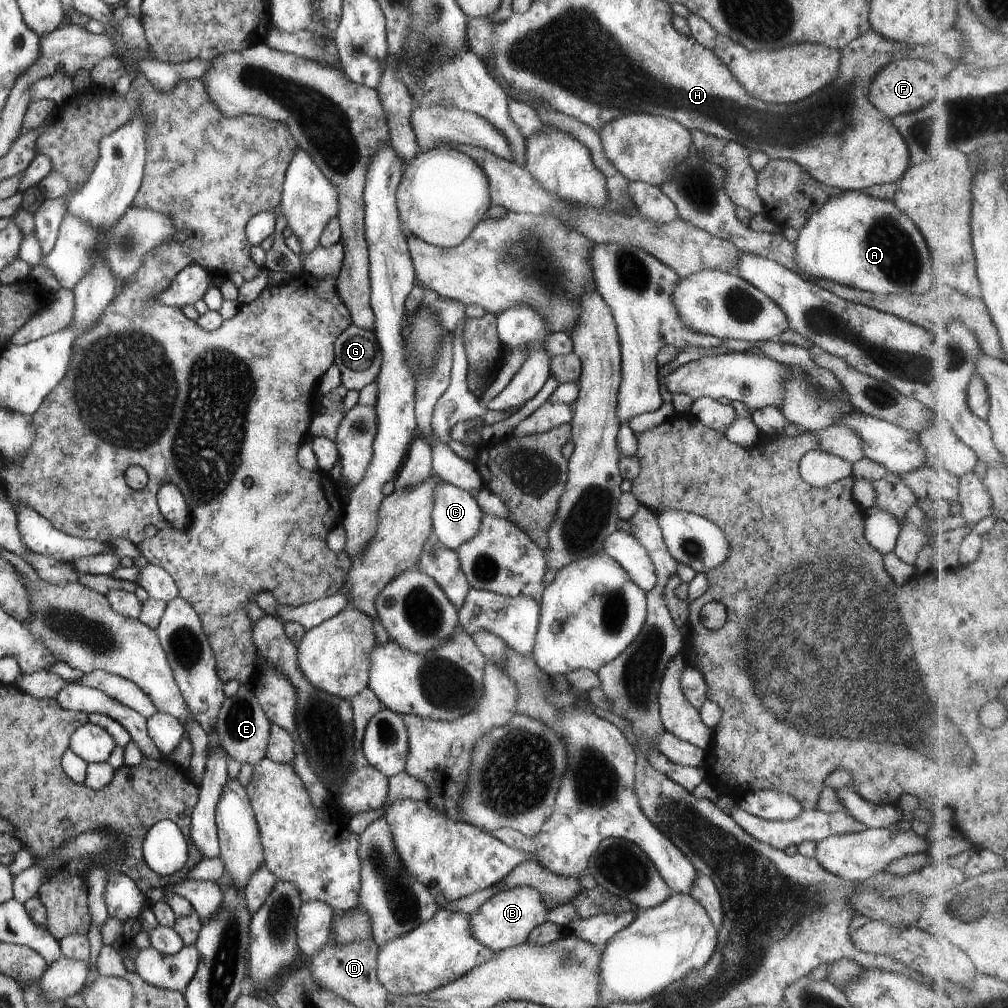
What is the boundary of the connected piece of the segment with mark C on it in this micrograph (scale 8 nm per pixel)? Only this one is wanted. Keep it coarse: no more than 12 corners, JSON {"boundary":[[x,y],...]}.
{"boundary":[[433,486],[432,538],[449,550],[473,538],[483,513],[469,493]]}

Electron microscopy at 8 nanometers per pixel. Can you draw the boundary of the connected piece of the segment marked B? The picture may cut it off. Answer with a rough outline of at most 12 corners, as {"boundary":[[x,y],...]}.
{"boundary":[[529,886],[501,890],[469,913],[492,951],[517,946],[546,921]]}

